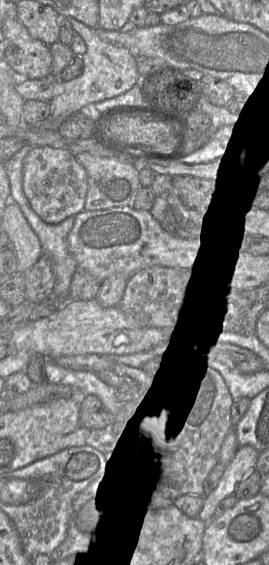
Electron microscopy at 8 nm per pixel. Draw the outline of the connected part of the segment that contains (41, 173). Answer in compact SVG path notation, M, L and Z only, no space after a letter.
M35 146L24 158L23 191L32 209L44 222L59 224L85 210L87 190L87 173L69 150Z

